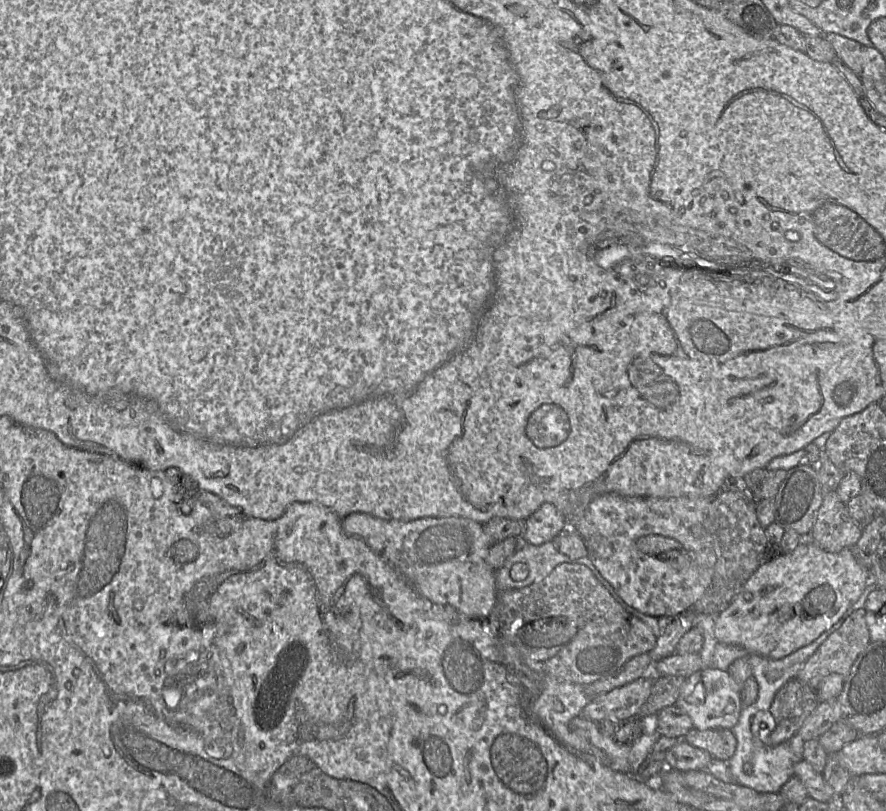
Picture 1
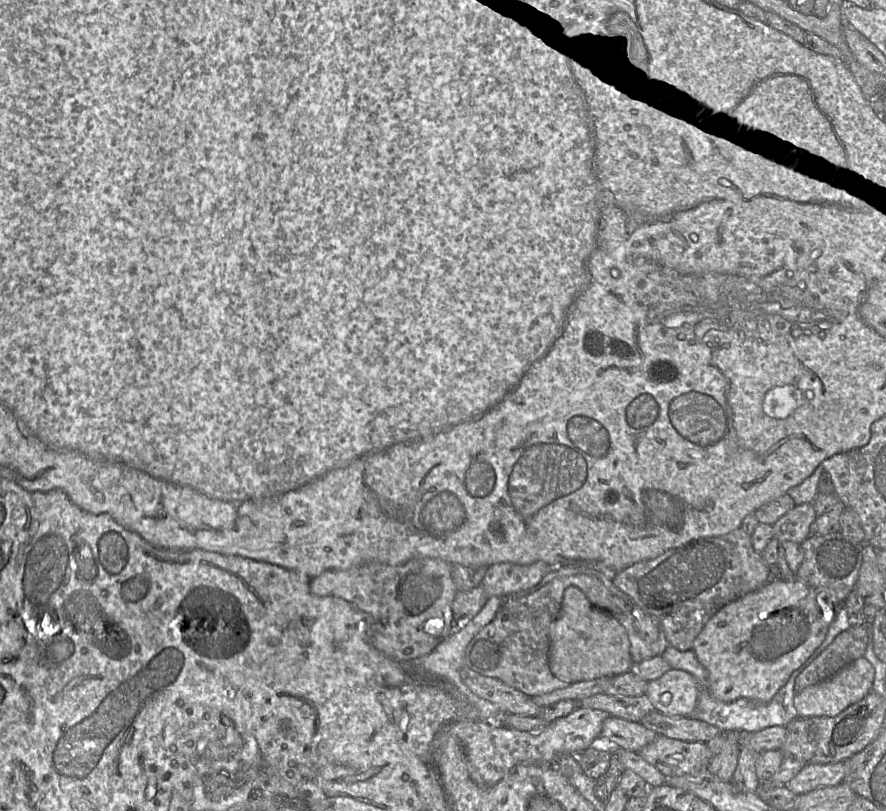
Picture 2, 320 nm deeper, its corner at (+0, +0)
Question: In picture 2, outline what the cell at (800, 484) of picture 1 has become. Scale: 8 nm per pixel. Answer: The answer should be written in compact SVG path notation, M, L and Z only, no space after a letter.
M812 503L795 505L772 525L773 537L780 542L801 544L810 535L810 527L816 518Z

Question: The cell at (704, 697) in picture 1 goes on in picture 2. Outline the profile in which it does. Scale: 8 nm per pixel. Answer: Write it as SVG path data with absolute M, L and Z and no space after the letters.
M670 669L651 681L645 692L654 710L666 716L692 717L700 691L697 680L688 672Z

